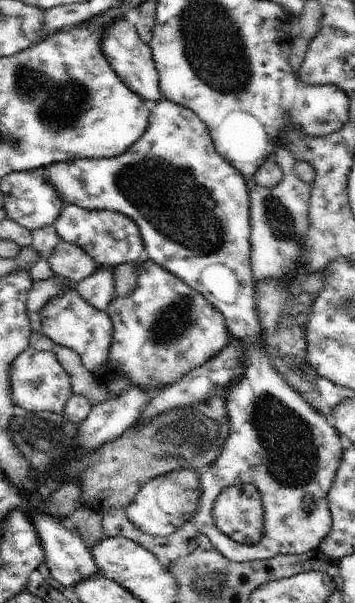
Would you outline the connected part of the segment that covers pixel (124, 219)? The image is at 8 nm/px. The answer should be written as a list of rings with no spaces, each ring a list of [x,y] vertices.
[[[69,204],[64,206],[52,225],[62,240],[82,249],[99,265],[120,266],[135,261],[145,250],[139,226],[130,217],[117,212],[93,211]]]

